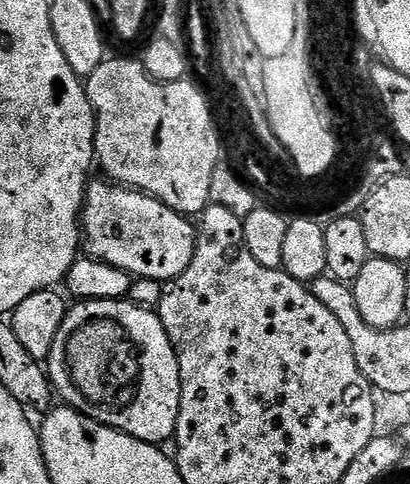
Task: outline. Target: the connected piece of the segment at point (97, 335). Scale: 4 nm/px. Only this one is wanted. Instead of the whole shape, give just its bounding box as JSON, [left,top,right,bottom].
[46,298,180,444]

